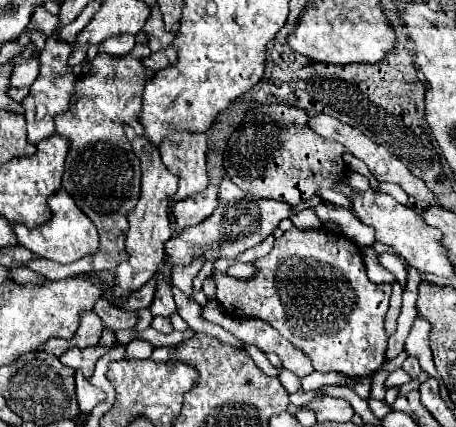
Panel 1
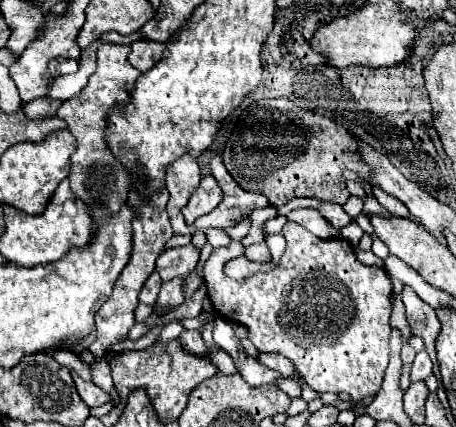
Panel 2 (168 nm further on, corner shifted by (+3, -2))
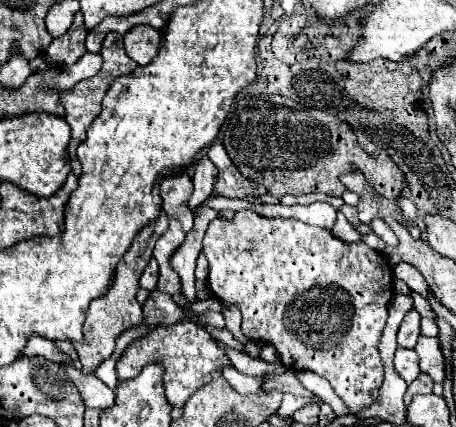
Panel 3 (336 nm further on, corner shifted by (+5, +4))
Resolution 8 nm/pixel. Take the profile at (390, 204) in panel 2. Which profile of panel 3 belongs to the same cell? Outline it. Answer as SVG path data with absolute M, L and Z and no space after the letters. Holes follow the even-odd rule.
M400 196L400 198L398 198L398 206L400 206L400 210L404 212L404 216L406 216L408 220L416 220L416 218L418 218L416 206L414 206L412 200L408 200L406 196Z

